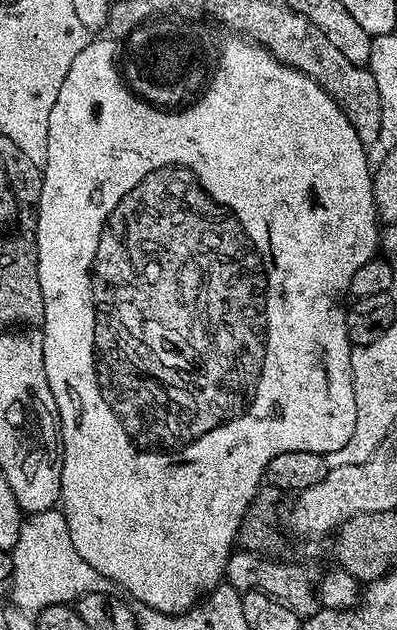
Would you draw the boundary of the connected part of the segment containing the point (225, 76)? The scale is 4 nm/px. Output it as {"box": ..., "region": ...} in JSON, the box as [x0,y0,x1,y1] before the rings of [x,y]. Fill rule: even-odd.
{"box":[35,36,381,614],"region":[[[243,36],[236,37],[235,46],[229,48],[229,56],[223,60],[223,70],[211,80],[207,90],[199,95],[193,108],[184,110],[151,106],[127,87],[123,81],[120,67],[115,66],[115,46],[107,38],[88,41],[81,52],[77,52],[77,60],[73,60],[69,73],[65,76],[65,84],[61,84],[61,92],[57,92],[57,104],[53,104],[53,112],[49,112],[49,156],[47,165],[42,167],[43,187],[39,197],[39,217],[35,220],[37,236],[37,256],[39,257],[39,283],[41,296],[45,304],[43,313],[43,351],[45,352],[45,376],[49,376],[49,388],[55,397],[59,413],[59,433],[63,452],[61,468],[61,509],[69,536],[73,540],[73,548],[77,548],[77,556],[89,564],[101,576],[105,576],[120,591],[128,590],[136,603],[149,610],[160,610],[166,614],[185,614],[204,596],[210,595],[220,585],[227,569],[227,561],[233,553],[239,536],[239,525],[243,522],[249,504],[265,482],[267,465],[273,456],[281,456],[281,452],[317,452],[324,455],[337,452],[337,448],[345,448],[349,436],[353,436],[353,428],[357,428],[357,400],[353,396],[353,380],[351,379],[351,351],[353,349],[347,335],[347,315],[345,313],[345,295],[351,289],[351,278],[366,262],[372,261],[379,250],[379,229],[381,223],[375,212],[373,196],[372,163],[367,163],[368,147],[353,132],[353,124],[341,112],[341,108],[331,95],[320,88],[309,76],[300,70],[294,70],[267,53],[263,46],[252,44]]]}

